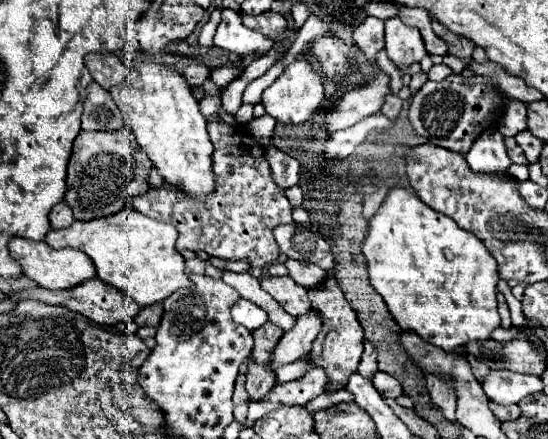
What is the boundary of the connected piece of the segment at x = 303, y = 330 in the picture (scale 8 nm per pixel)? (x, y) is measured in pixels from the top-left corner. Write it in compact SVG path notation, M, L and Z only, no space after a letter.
M311 310L303 316L297 316L295 326L283 334L281 342L277 344L277 350L273 352L273 362L271 362L273 370L305 356L311 350L311 342L317 338L319 330L321 330L319 312Z

